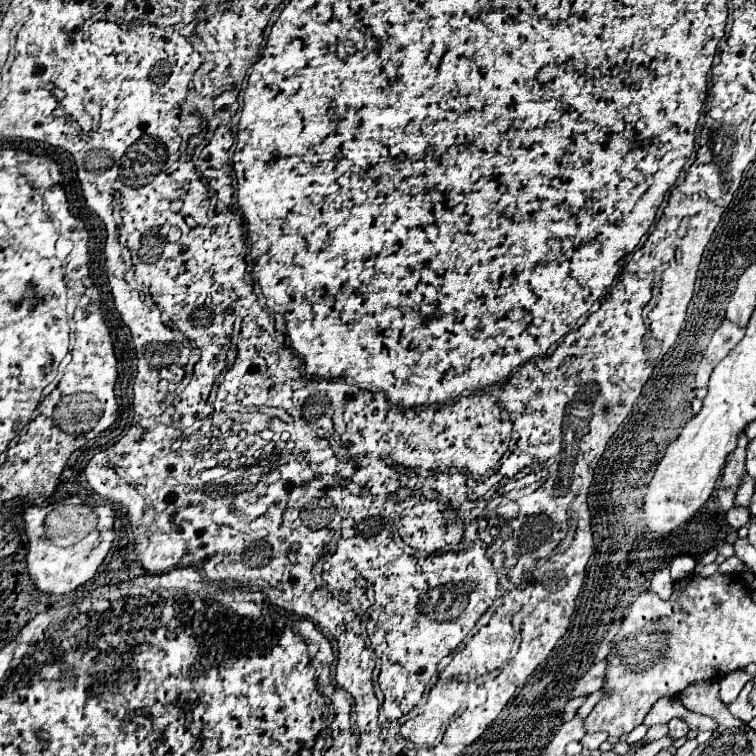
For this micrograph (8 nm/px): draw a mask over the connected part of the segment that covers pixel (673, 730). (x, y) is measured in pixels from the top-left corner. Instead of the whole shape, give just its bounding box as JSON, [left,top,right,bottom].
[667,719,689,739]

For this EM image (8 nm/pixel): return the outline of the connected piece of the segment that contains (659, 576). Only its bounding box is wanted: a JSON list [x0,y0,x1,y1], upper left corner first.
[651,567,673,599]

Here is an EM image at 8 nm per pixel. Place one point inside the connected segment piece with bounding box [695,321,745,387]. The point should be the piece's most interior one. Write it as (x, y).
(728, 335)

